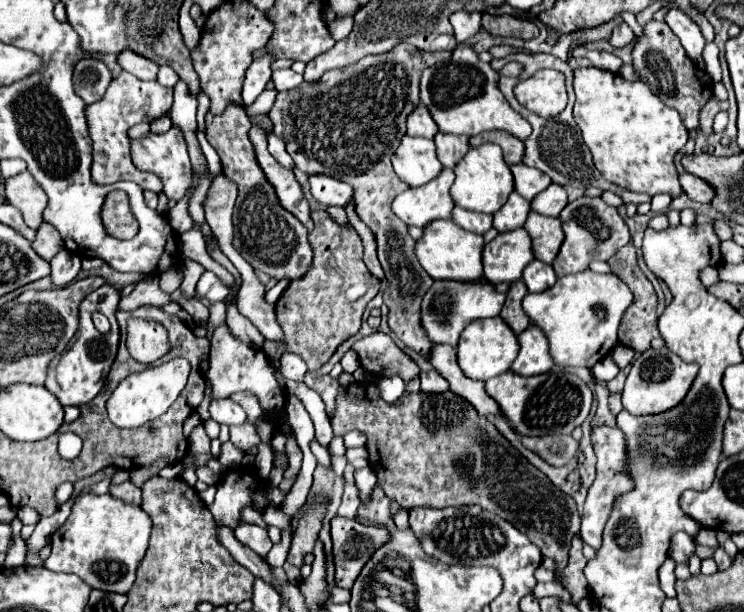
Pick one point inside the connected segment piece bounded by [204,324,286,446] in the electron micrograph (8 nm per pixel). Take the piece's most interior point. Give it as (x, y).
(233, 367)

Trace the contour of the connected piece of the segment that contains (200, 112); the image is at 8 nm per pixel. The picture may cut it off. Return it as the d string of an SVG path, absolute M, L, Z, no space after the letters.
M201 91L197 96L198 108L197 108L197 123L198 130L203 130L206 133L206 125L205 125L205 115L209 111L210 100L206 96L206 94Z

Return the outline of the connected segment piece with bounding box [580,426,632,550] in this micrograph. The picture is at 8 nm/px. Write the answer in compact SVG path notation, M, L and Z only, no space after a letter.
M604 426L604 428L592 430L592 444L594 444L594 452L598 456L598 472L596 472L594 484L588 490L588 498L586 498L586 504L584 504L580 536L586 544L590 544L594 550L598 550L602 546L602 528L608 520L610 510L612 510L612 502L616 500L616 496L632 490L632 480L624 472L624 460L626 460L624 434L618 428L606 428Z

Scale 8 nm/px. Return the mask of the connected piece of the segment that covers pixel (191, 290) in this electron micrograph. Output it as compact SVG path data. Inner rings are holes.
M182 259L182 271L184 279L181 284L181 290L188 299L192 298L196 291L196 284L205 269L198 263L190 259Z

